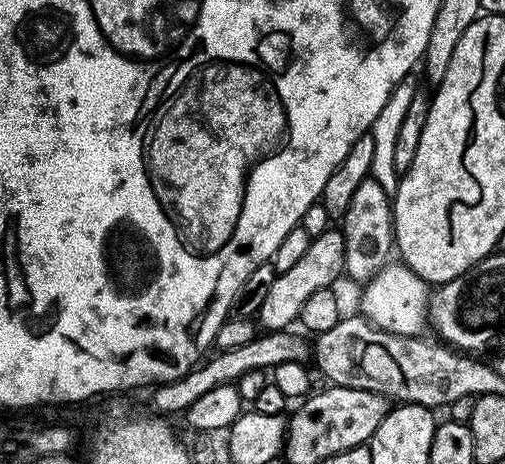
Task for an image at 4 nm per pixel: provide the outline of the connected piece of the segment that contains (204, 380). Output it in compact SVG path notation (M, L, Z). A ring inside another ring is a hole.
M293 330L271 331L259 334L247 345L236 349L221 351L210 361L205 360L201 365L191 370L185 377L176 382L159 384L152 392L150 405L155 414L170 417L172 413L181 414L189 408L197 398L202 397L216 385L235 382L246 372L272 369L277 364L285 362L305 362L310 355L310 343Z

